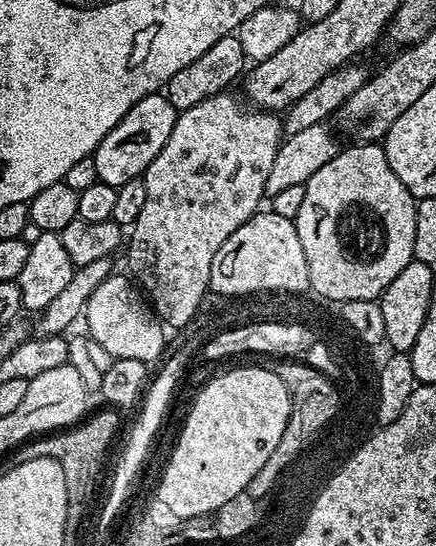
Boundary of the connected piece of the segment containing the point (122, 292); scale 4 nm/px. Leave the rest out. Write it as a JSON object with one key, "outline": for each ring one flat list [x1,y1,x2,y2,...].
{"outline":[[111,275,91,295,85,304,83,322,88,336,99,347,111,351,115,359,139,359,146,363,160,362,165,349,167,329,149,304,144,292,128,276]]}

